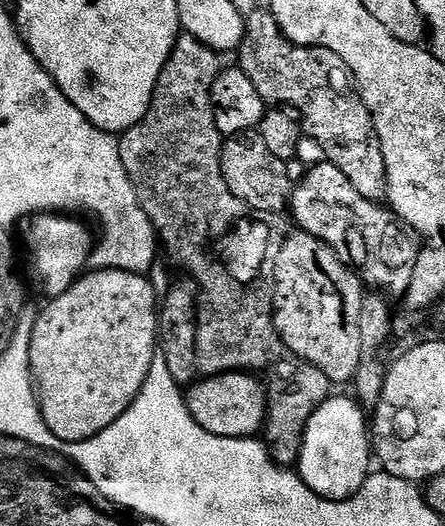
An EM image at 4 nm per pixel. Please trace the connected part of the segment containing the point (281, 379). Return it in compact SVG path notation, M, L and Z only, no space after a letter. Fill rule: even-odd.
M179 36L178 41L174 45L172 55L168 59L168 63L164 67L164 71L160 71L160 79L154 88L152 95L152 103L150 109L144 115L144 119L140 119L140 123L136 123L125 133L121 134L118 150L120 151L120 159L124 163L124 171L128 171L128 179L132 179L132 187L138 196L140 207L148 215L148 219L156 227L157 236L160 238L161 244L164 246L164 253L167 253L176 264L182 269L187 269L189 276L193 278L198 287L198 326L196 327L196 363L198 364L199 374L208 377L217 377L219 373L240 373L248 372L257 375L264 382L266 387L266 423L264 426L264 441L270 450L271 457L277 464L283 467L290 467L298 460L298 455L302 451L302 436L306 434L306 424L308 419L312 419L312 415L316 411L318 405L326 402L327 397L331 396L332 383L328 379L328 375L324 375L324 371L320 371L316 367L312 367L312 363L308 363L304 359L300 359L295 353L289 349L287 345L280 339L280 335L274 326L274 303L272 300L272 277L268 272L268 266L272 261L272 251L281 249L282 242L288 236L288 229L281 225L279 218L273 213L261 213L252 207L248 207L248 203L244 203L240 199L236 199L236 195L232 195L232 191L228 187L228 183L222 174L222 147L224 138L222 133L216 127L216 119L214 118L214 104L210 98L212 91L212 83L216 83L220 72L219 54L209 49L204 43L200 43L200 39L195 37Z

